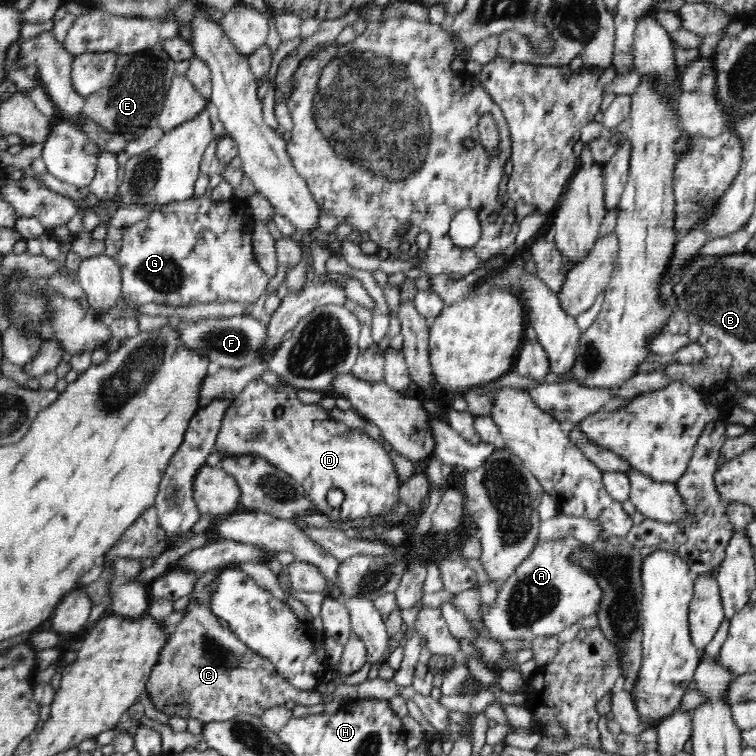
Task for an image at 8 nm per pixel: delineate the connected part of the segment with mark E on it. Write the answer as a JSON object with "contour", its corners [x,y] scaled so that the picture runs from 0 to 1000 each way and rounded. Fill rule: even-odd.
{"contour":[[[213,58],[157,73],[146,111],[112,130],[110,152],[143,175],[183,181],[192,171],[209,165],[217,132],[229,104],[231,79],[214,65]]]}

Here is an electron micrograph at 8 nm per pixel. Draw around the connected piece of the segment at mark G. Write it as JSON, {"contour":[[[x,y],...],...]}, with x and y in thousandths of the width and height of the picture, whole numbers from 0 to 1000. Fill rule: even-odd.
{"contour":[[[272,258],[254,259],[241,267],[214,271],[192,290],[163,303],[161,328],[156,333],[160,389],[169,407],[196,399],[222,405],[274,399],[336,401],[352,384],[356,365],[349,360],[336,336],[333,302],[337,291],[331,283],[327,265],[319,258],[284,266]]]}

